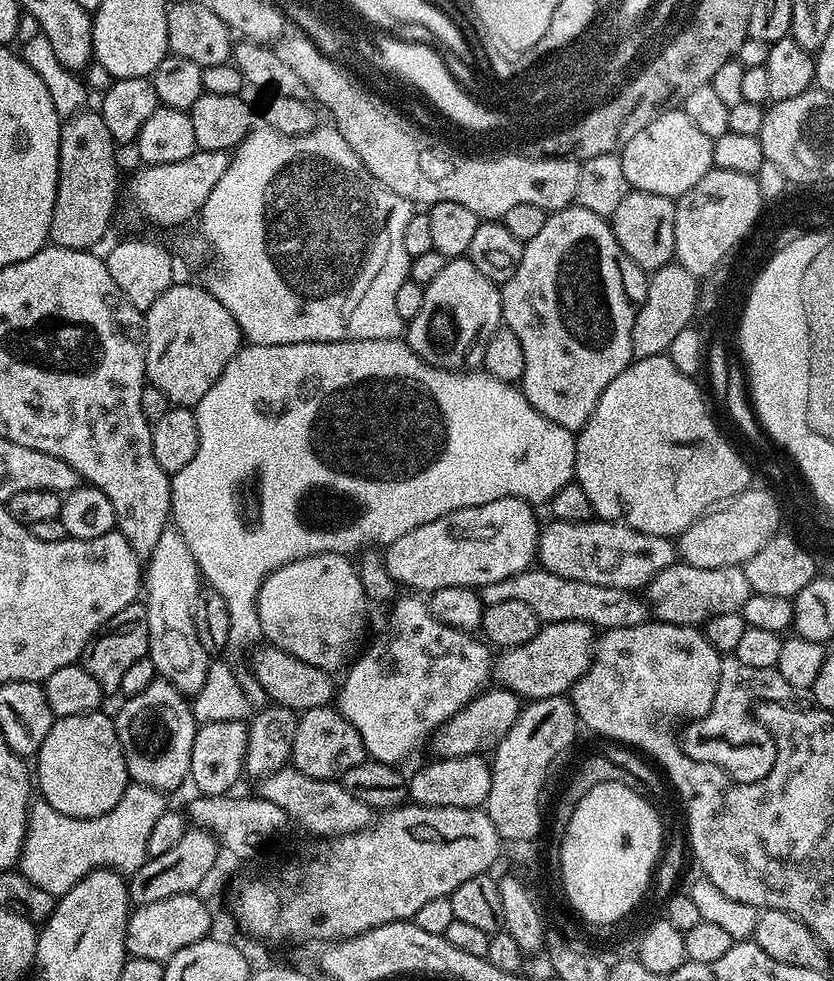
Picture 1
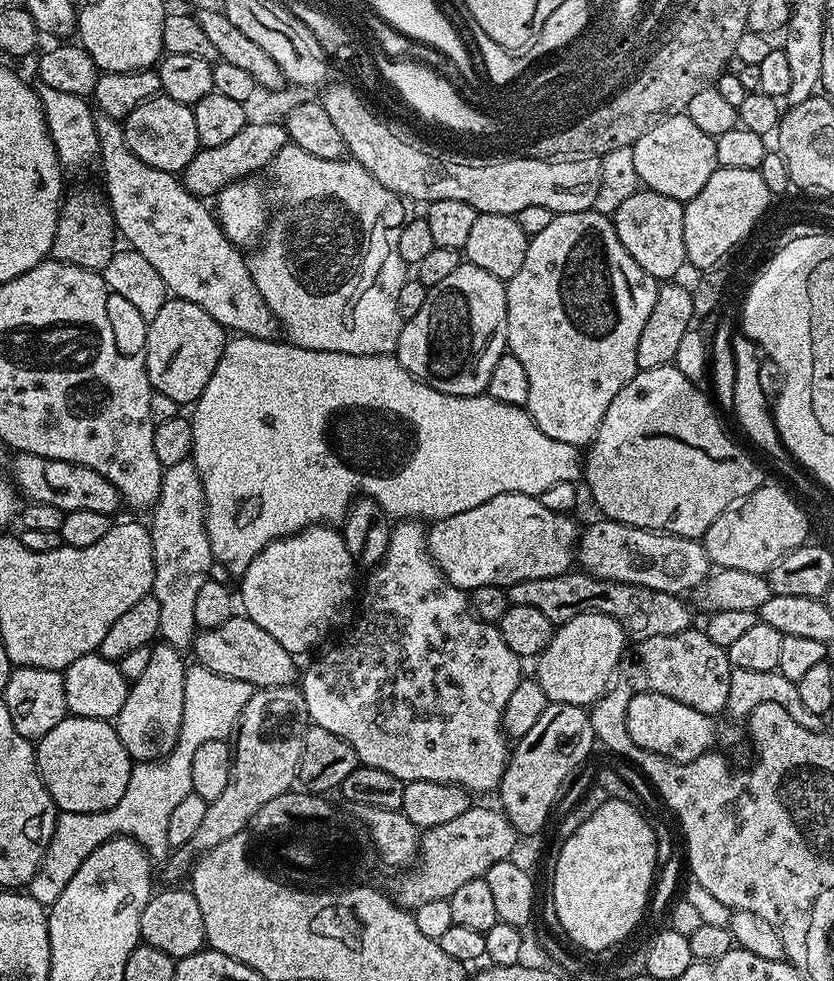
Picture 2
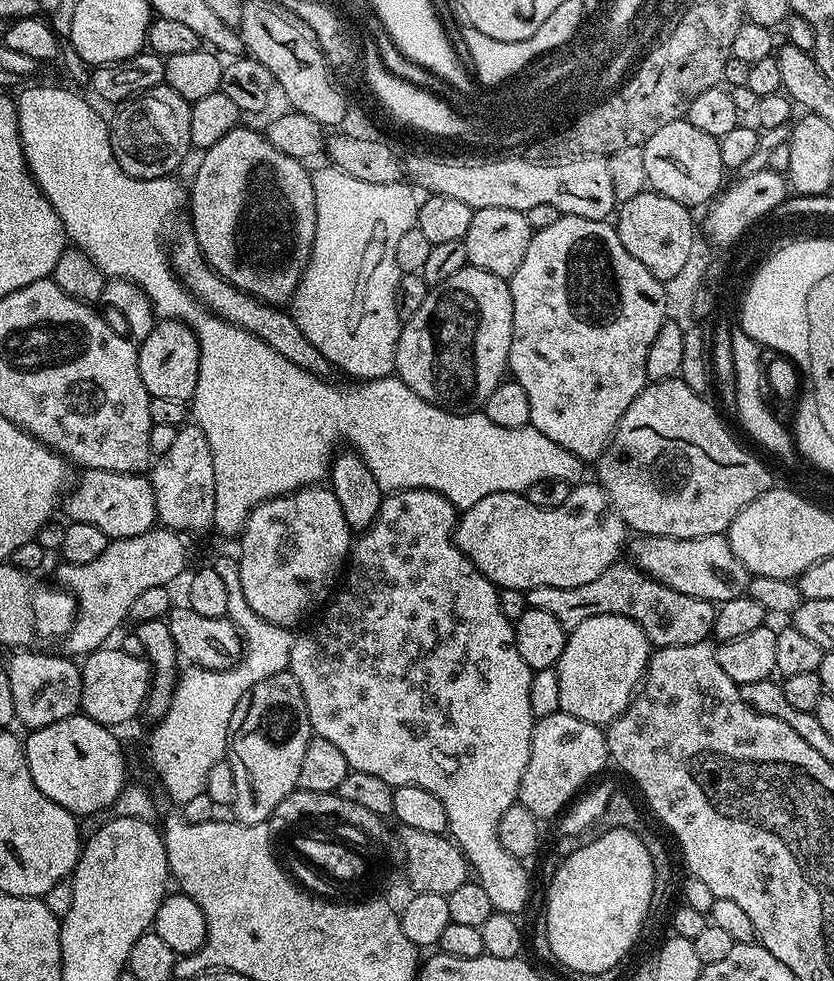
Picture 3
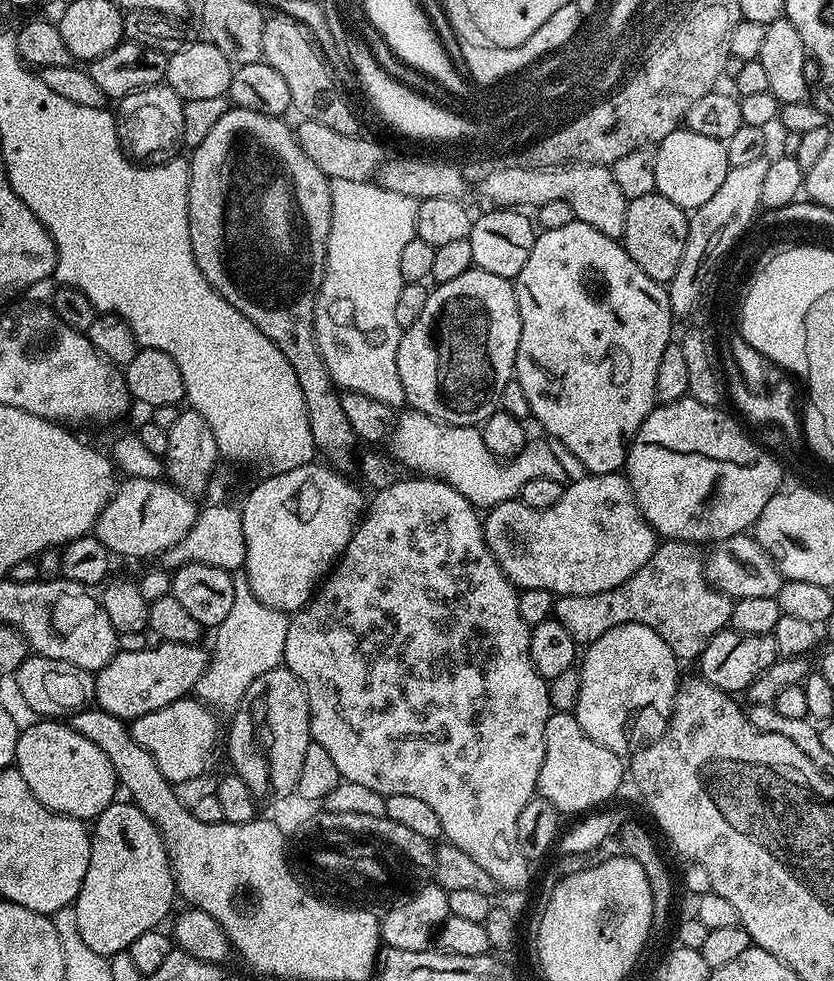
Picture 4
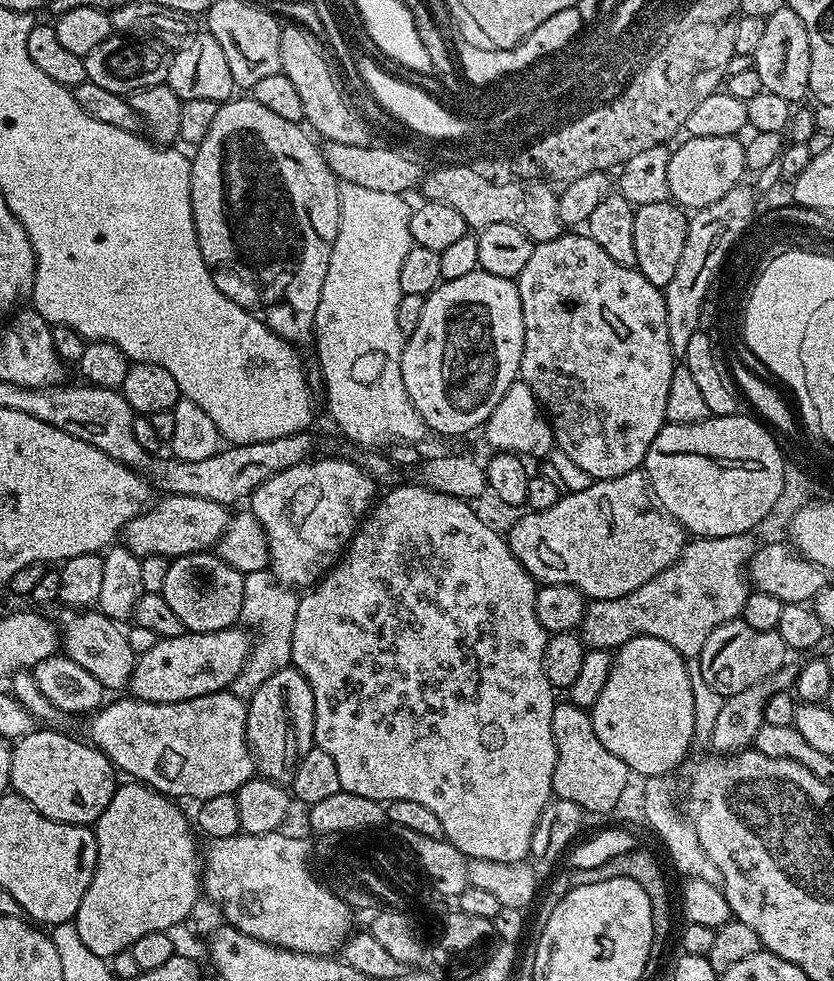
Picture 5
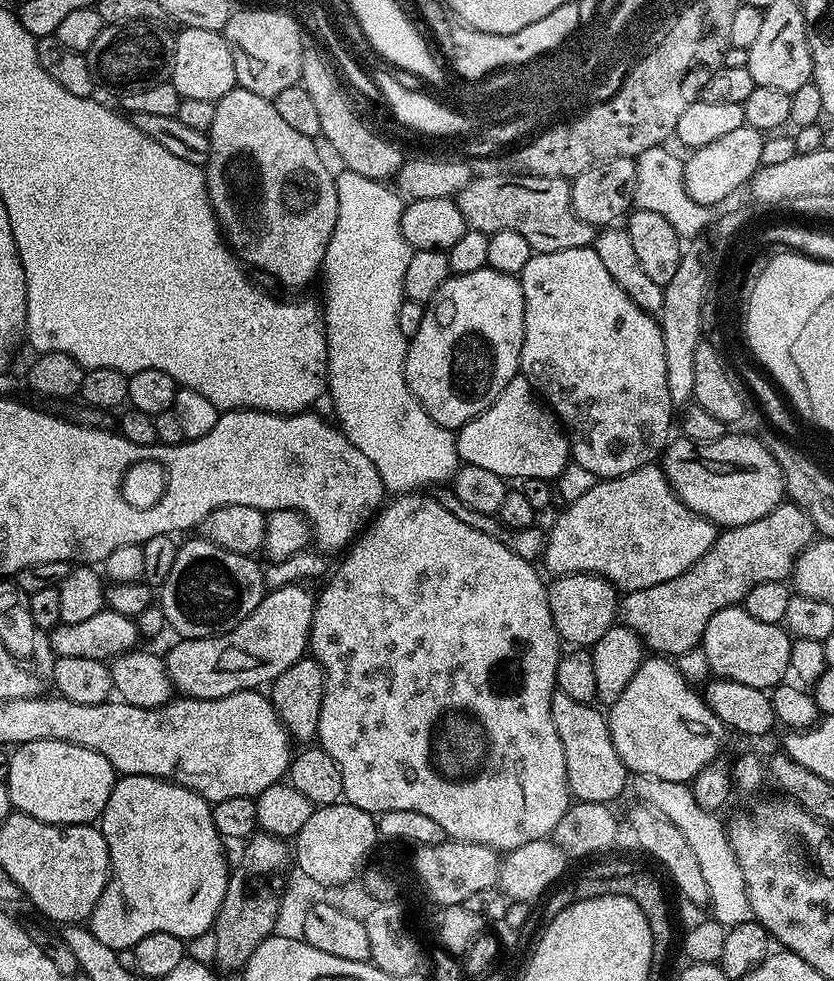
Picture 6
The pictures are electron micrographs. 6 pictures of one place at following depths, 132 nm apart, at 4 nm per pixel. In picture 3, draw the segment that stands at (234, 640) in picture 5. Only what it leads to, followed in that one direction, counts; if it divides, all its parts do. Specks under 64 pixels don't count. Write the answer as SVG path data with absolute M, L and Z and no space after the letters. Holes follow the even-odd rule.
M105 646L83 657L80 664L82 698L80 712L94 722L117 726L141 715L148 689L152 686L152 669L145 658L130 658L119 646Z

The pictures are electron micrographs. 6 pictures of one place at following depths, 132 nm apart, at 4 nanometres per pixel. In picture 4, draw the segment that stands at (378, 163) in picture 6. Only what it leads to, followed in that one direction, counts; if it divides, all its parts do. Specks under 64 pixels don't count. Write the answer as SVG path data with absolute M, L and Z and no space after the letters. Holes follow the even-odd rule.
M269 15L264 21L262 59L264 63L274 66L278 74L282 74L282 79L286 81L286 86L290 90L292 108L300 111L299 115L303 119L322 122L322 126L330 126L330 130L338 130L338 134L357 135L358 125L352 119L343 116L349 108L350 100L340 93L340 88L336 85L336 80L332 77L315 38L312 37L313 29L293 17L275 15Z

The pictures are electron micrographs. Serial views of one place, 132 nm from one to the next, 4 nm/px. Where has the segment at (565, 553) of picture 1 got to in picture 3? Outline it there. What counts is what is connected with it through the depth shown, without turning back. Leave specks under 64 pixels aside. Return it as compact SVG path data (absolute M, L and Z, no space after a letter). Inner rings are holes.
M710 534L706 538L693 540L637 535L627 541L626 556L647 576L670 586L670 590L690 594L699 600L711 600L717 606L730 598L745 595L750 588L750 573L742 562L738 562L724 534Z

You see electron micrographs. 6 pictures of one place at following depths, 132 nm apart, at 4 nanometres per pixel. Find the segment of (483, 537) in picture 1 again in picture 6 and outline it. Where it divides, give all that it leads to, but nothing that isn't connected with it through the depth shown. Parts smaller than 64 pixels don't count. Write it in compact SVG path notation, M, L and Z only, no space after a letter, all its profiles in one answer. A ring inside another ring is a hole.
M653 462L630 474L593 484L596 485L586 489L553 522L552 529L547 529L542 564L552 574L569 576L575 572L592 572L595 576L606 578L621 593L627 594L670 582L670 578L678 578L678 574L690 570L690 566L694 566L694 562L698 562L698 558L702 558L702 554L706 554L706 550L714 546L718 535L717 525L690 510L690 506L686 506L676 497L659 463Z

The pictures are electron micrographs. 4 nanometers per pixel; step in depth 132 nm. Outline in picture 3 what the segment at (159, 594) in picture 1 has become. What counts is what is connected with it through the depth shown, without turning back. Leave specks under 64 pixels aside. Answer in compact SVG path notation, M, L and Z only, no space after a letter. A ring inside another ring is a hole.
M189 422L177 428L170 450L155 457L150 468L150 479L156 503L156 519L163 527L185 534L204 532L207 528L213 527L216 505L214 502L214 454L210 454L210 442L206 442L206 434L202 434L197 424Z

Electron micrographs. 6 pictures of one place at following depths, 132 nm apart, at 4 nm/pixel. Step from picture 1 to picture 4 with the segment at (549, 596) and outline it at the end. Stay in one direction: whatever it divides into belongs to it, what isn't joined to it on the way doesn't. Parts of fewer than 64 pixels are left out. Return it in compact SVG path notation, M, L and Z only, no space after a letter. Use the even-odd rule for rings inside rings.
M684 540L659 541L656 553L622 586L602 590L602 594L556 596L554 619L574 638L577 646L587 646L602 638L606 630L623 624L650 626L670 646L677 661L699 661L714 634L725 631L732 623L731 596L714 588L704 573L705 557L701 549Z

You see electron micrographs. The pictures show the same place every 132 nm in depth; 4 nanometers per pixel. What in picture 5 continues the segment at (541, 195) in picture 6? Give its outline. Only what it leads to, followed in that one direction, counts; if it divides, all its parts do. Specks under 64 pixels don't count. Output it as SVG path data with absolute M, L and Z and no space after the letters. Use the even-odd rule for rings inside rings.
M467 164L433 167L423 173L418 192L424 200L454 206L472 230L494 226L494 222L506 222L510 226L518 226L533 242L553 240L565 231L566 227L558 216L558 192L551 188L551 183L543 180L514 182L511 178L487 180L475 170Z

